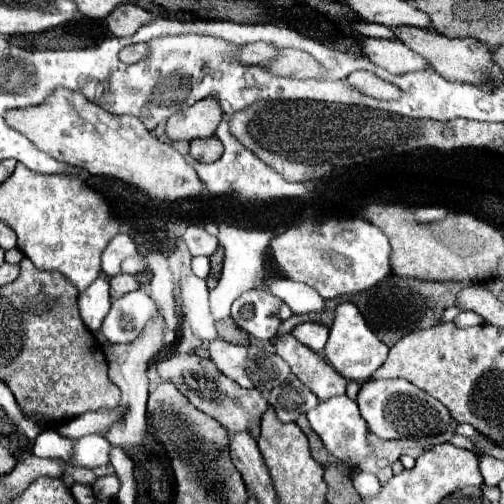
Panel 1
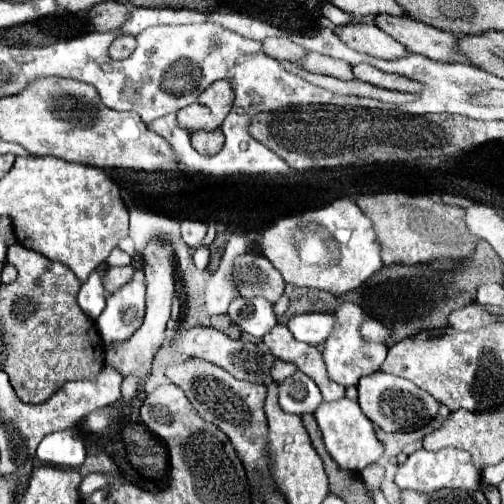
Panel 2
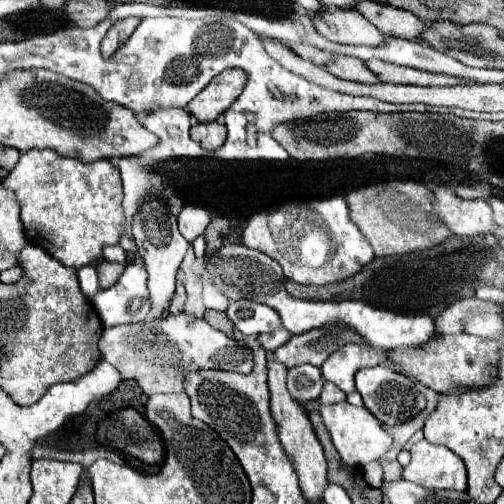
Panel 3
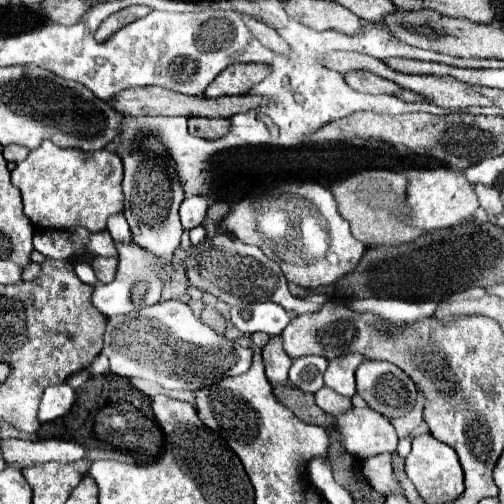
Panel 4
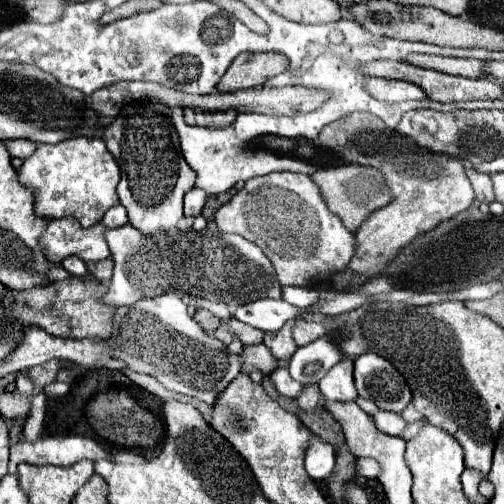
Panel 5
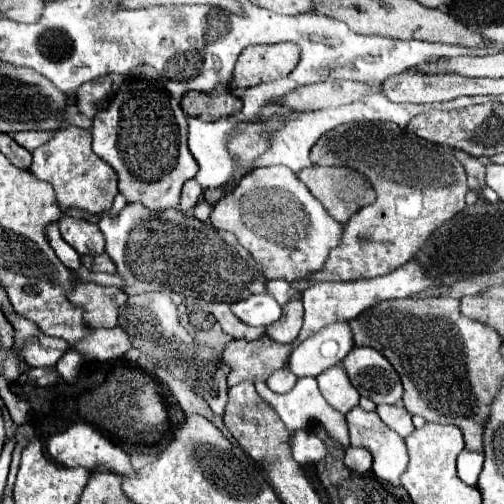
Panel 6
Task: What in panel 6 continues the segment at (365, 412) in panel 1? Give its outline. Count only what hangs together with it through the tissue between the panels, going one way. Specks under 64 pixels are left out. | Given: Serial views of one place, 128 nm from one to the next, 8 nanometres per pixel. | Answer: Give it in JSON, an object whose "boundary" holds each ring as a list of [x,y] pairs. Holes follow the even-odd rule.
{"boundary":[[[354,346],[342,362],[342,368],[360,396],[370,396],[376,404],[396,404],[402,400],[402,382],[392,364],[378,350]]]}

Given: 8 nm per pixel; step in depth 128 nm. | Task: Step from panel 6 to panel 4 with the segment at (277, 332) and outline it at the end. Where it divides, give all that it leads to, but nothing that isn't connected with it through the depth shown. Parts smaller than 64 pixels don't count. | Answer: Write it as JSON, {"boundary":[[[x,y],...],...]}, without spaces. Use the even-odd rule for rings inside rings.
{"boundary":[[[272,336],[268,344],[262,348],[262,358],[266,366],[266,376],[270,384],[286,384],[288,380],[288,370],[292,364],[292,358],[284,352],[280,336]]]}

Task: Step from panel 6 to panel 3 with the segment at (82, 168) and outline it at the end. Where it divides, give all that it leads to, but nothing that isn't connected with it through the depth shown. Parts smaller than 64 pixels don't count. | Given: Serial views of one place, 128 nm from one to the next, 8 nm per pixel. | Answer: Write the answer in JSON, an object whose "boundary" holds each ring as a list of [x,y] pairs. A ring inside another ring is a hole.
{"boundary":[[[50,148],[28,150],[20,156],[14,170],[4,178],[4,186],[12,190],[20,202],[20,216],[26,228],[26,236],[32,244],[46,248],[56,260],[66,266],[82,268],[94,264],[102,258],[102,248],[118,244],[122,236],[124,210],[122,210],[122,180],[120,170],[114,168],[110,160],[80,162],[76,158],[66,158]]]}

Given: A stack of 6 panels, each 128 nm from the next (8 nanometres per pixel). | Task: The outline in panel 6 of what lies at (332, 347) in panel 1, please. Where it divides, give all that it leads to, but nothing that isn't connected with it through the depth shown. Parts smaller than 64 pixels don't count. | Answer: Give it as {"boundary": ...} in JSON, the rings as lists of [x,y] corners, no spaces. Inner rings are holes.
{"boundary":[[[332,366],[332,368],[324,370],[318,376],[318,388],[320,388],[320,394],[326,398],[326,402],[342,414],[346,414],[358,406],[360,394],[350,384],[348,374],[344,372],[342,366]]]}

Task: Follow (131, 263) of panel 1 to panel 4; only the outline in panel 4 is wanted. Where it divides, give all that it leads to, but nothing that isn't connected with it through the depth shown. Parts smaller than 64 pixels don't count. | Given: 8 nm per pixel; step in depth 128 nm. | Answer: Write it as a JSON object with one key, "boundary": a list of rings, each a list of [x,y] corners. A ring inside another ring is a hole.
{"boundary":[[[86,228],[72,230],[44,230],[34,236],[34,248],[52,260],[66,260],[80,254],[118,256],[110,232],[88,232]]]}

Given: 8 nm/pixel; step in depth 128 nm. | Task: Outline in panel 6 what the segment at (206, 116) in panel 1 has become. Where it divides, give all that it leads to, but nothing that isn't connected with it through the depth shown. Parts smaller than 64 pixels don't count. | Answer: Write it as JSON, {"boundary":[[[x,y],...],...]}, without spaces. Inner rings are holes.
{"boundary":[[[292,42],[266,46],[248,46],[234,68],[232,88],[250,88],[260,82],[270,82],[290,74],[300,60],[300,48]]]}

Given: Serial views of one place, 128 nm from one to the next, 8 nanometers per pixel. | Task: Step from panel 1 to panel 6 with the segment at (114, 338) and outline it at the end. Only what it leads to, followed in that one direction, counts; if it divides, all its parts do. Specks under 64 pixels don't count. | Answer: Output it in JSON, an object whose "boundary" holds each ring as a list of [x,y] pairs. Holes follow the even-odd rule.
{"boundary":[[[126,204],[118,216],[112,216],[110,210],[102,212],[98,226],[106,238],[108,256],[114,260],[118,274],[126,280],[126,294],[142,294],[168,288],[182,296],[232,304],[252,294],[266,292],[266,278],[260,272],[260,264],[238,244],[232,232],[216,230],[210,222],[188,218],[176,208],[168,208],[168,212],[148,212],[148,208],[142,208],[142,204]]]}

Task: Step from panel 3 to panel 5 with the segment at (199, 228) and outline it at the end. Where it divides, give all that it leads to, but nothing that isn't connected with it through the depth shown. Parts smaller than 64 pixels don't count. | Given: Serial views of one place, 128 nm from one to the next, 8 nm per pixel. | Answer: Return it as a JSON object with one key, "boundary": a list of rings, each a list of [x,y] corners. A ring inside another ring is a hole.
{"boundary":[[[200,188],[188,190],[186,196],[184,196],[184,214],[186,216],[198,216],[202,212],[202,206],[204,206],[206,198],[208,198],[208,194]]]}

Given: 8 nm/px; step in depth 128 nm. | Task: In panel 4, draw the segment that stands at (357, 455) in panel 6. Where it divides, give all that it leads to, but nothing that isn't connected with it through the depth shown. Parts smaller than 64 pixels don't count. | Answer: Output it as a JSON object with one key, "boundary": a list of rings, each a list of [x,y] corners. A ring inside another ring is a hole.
{"boundary":[[[380,454],[380,456],[370,456],[368,460],[362,462],[362,474],[368,480],[368,484],[380,492],[388,494],[390,490],[398,488],[398,482],[392,476],[392,462],[390,454]]]}

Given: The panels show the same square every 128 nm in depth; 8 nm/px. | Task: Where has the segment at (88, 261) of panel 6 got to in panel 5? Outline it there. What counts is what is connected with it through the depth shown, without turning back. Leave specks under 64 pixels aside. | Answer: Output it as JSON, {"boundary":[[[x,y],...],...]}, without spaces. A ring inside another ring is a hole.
{"boundary":[[[106,258],[106,260],[100,260],[100,262],[86,262],[86,268],[88,272],[102,280],[102,282],[108,282],[112,278],[112,268],[114,268],[114,260],[112,258]]]}

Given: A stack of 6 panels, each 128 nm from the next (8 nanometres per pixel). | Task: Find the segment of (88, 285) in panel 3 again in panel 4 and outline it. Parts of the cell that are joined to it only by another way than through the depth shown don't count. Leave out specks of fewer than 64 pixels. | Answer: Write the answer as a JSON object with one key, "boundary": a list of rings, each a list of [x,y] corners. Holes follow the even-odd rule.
{"boundary":[[[76,262],[76,264],[74,264],[74,272],[76,272],[76,276],[78,276],[82,282],[86,282],[86,284],[96,284],[96,276],[94,276],[94,270],[90,268],[90,264],[86,264],[86,262]]]}

